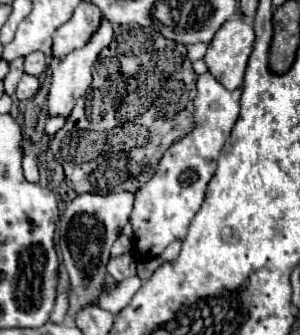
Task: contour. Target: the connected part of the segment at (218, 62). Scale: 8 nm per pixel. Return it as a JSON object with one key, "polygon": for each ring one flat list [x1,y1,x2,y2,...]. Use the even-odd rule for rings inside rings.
{"polygon":[[228,19,210,41,204,63,228,91,242,85,252,45,254,29,244,19]]}

